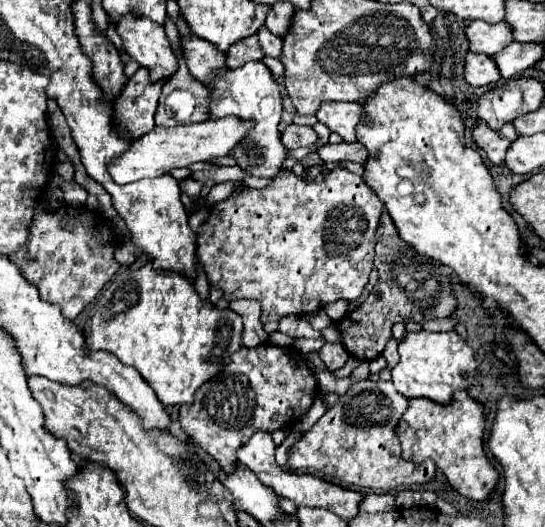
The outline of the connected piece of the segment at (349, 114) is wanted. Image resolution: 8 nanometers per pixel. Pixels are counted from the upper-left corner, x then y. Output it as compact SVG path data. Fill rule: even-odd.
M326 102L316 114L318 122L338 132L346 142L356 142L356 126L362 120L362 106L356 102Z

